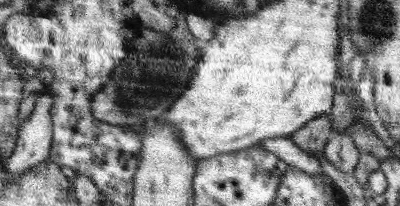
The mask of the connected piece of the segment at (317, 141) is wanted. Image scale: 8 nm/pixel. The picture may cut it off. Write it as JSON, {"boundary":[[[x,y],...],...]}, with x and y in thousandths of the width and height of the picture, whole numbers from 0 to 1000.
{"boundary":[[[808,544],[773,602],[758,602],[758,621],[748,621],[748,641],[738,641],[728,670],[763,748],[773,748],[778,728],[808,728],[818,680],[828,670],[828,641],[833,631],[828,631],[823,544]]]}

